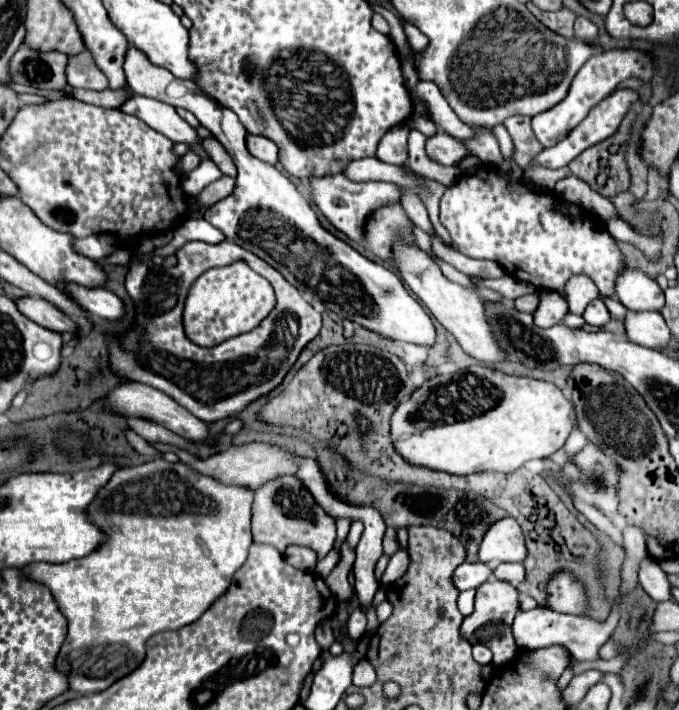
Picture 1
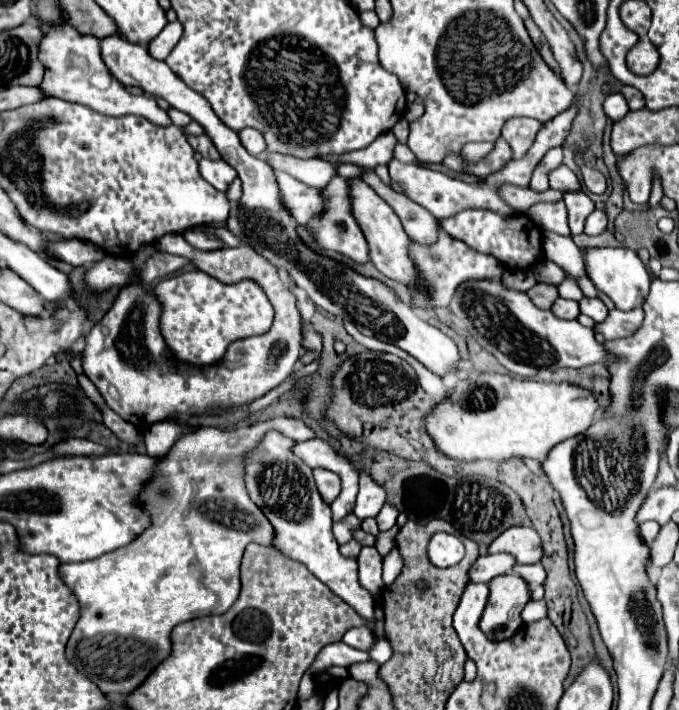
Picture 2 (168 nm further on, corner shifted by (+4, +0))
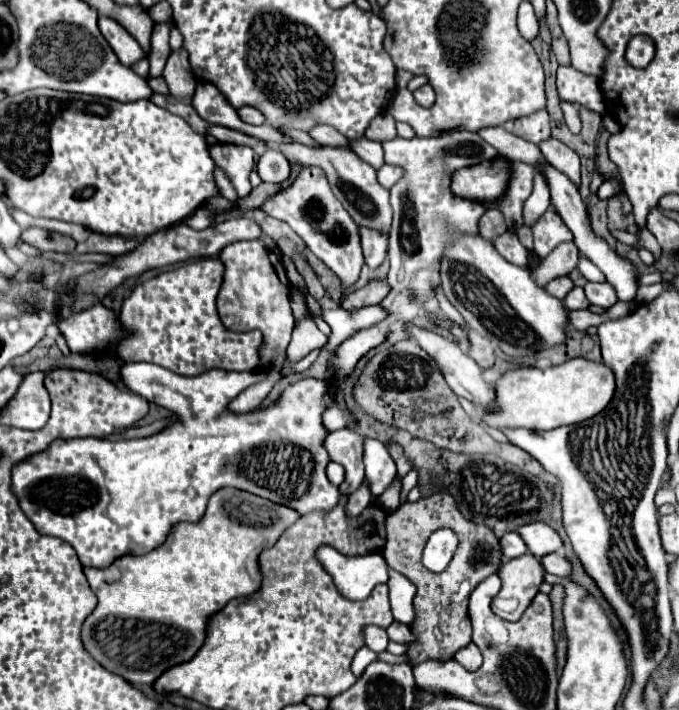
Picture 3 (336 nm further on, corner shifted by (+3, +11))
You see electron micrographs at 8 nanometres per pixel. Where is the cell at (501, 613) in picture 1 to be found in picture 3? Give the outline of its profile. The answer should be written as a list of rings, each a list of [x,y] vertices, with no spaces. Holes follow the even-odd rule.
[[[525,553],[505,561],[497,575],[501,579],[501,591],[495,595],[491,609],[505,621],[517,621],[535,597],[545,571],[531,553]]]

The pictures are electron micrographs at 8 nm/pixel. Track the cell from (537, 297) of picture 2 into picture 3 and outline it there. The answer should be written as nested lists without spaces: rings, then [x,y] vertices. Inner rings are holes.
[[[565,275],[565,277],[557,277],[557,279],[549,281],[549,283],[545,285],[545,291],[547,291],[549,295],[553,295],[553,297],[563,299],[565,293],[571,291],[571,287],[573,287],[573,283],[571,283],[571,279]]]

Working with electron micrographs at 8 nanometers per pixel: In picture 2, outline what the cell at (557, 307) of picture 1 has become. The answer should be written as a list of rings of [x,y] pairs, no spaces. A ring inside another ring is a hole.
[[[558,298],[552,306],[552,312],[558,316],[558,318],[566,318],[566,320],[572,320],[572,318],[578,318],[580,314],[580,308],[578,308],[578,302],[576,300],[566,300],[566,298]]]

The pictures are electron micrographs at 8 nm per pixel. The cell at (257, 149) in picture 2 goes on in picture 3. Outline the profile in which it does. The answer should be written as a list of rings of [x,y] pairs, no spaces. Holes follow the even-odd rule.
[[[243,107],[243,109],[239,109],[237,113],[239,113],[241,121],[245,121],[245,123],[249,123],[249,125],[263,125],[263,123],[265,123],[265,117],[263,117],[257,109]]]

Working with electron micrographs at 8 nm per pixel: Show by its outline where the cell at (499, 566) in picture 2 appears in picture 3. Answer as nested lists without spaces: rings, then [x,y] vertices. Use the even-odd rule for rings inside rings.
[[[507,533],[501,537],[501,553],[503,553],[503,559],[513,559],[513,557],[519,557],[523,553],[527,553],[527,545],[523,543],[523,539],[517,535],[517,533]]]

